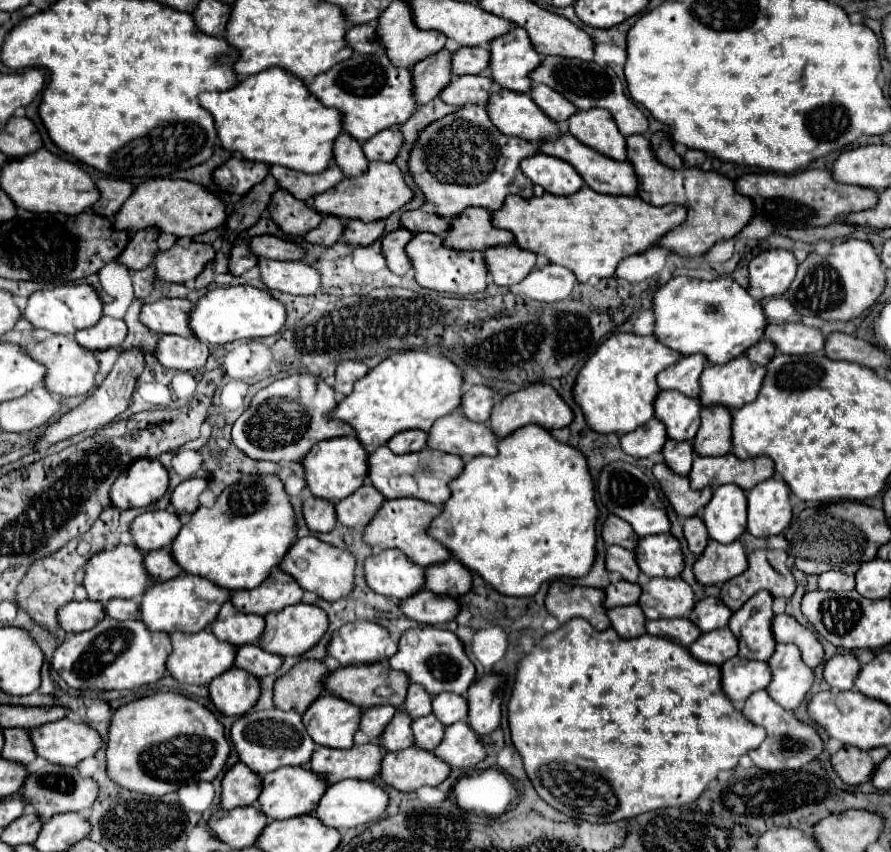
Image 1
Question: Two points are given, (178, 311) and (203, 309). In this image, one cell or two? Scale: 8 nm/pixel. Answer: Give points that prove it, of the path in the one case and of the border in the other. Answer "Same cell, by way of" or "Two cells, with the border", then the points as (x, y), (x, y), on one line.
Two cells, with the border (193, 337), (193, 334), (191, 333), (191, 331), (189, 331), (188, 318), (189, 313), (192, 311), (192, 308), (194, 308), (194, 304)

